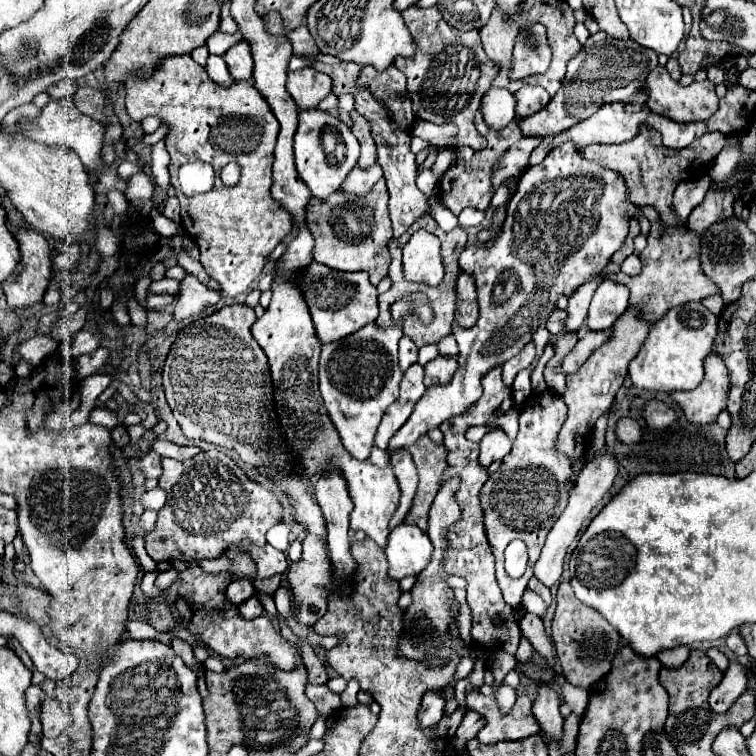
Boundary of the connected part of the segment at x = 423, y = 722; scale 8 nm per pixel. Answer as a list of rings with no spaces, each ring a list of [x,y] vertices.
[[[440,689],[426,691],[422,697],[422,709],[420,709],[420,727],[432,727],[444,717],[444,705],[446,701],[440,697]]]

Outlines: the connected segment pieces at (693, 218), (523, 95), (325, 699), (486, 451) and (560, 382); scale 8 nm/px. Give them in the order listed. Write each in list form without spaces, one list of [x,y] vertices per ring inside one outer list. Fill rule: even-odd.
[[[714,187],[708,191],[706,199],[690,213],[688,217],[688,229],[696,233],[704,233],[708,225],[714,225],[716,221],[732,217],[732,203],[734,195],[730,191],[716,191]]]
[[[524,85],[518,93],[516,93],[518,105],[516,105],[516,115],[520,117],[528,117],[538,113],[542,107],[548,105],[550,95],[546,93],[544,87],[538,85]]]
[[[306,685],[306,695],[316,705],[318,715],[332,715],[336,709],[340,709],[340,697],[332,693],[326,685]]]
[[[502,429],[488,431],[480,441],[480,467],[488,471],[490,463],[494,459],[502,459],[510,449],[512,449],[512,443]]]
[[[546,367],[544,369],[544,377],[546,377],[546,383],[548,383],[548,389],[554,391],[556,395],[562,395],[564,393],[564,375],[562,373],[558,375],[552,369],[556,369],[556,367]]]

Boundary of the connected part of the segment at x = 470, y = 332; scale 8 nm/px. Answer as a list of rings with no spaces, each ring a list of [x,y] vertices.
[[[572,141],[552,149],[548,157],[534,167],[528,167],[520,179],[516,193],[512,195],[506,207],[506,223],[500,237],[492,247],[466,247],[460,255],[462,271],[474,275],[478,289],[478,305],[480,317],[472,329],[454,329],[458,341],[458,371],[448,385],[430,387],[424,397],[416,403],[410,419],[402,425],[402,429],[388,443],[388,457],[400,447],[416,443],[428,431],[440,427],[442,421],[456,417],[482,395],[480,379],[490,369],[506,363],[514,355],[518,355],[524,345],[532,341],[534,331],[540,325],[546,325],[550,313],[556,309],[556,301],[562,295],[572,295],[582,283],[590,281],[594,275],[602,271],[602,267],[610,261],[610,257],[620,249],[626,233],[628,219],[634,215],[634,205],[626,199],[624,179],[610,169],[604,169],[598,163],[586,161],[580,157]]]

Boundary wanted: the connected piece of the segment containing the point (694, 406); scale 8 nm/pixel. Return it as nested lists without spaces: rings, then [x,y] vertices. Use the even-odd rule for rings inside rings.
[[[712,353],[704,361],[704,367],[706,367],[704,381],[696,389],[672,393],[672,397],[682,405],[688,421],[698,425],[716,421],[718,413],[726,409],[730,389],[730,377],[720,355]]]

